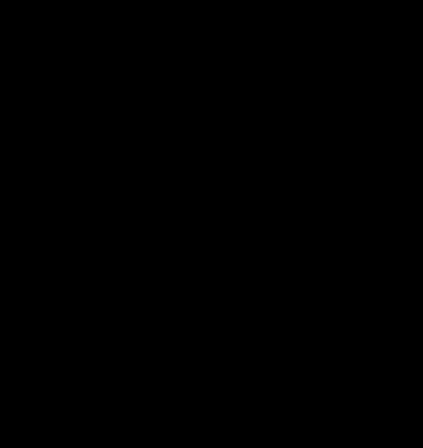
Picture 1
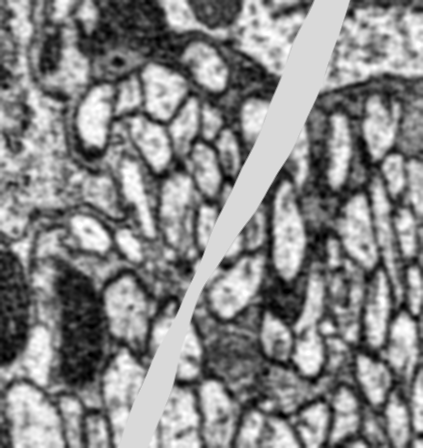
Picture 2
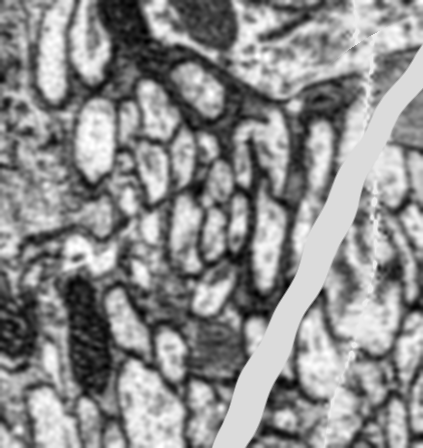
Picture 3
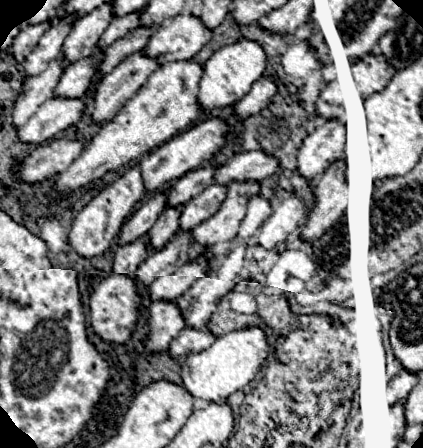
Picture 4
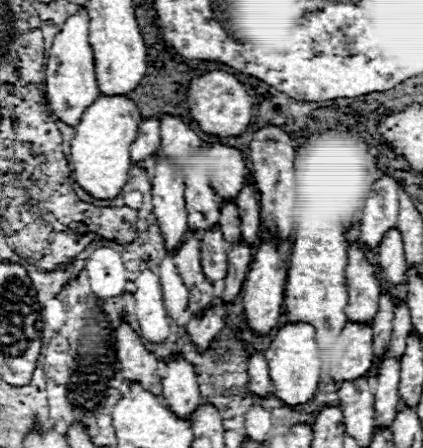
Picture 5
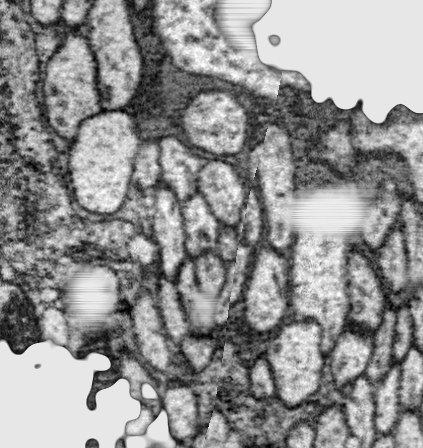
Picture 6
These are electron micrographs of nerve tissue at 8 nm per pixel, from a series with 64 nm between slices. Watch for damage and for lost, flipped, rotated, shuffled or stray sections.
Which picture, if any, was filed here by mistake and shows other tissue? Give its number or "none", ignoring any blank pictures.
none

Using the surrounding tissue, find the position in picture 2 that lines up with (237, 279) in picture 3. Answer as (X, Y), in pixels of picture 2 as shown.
(254, 290)

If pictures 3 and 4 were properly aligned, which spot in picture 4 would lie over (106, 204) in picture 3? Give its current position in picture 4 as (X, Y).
(253, 315)

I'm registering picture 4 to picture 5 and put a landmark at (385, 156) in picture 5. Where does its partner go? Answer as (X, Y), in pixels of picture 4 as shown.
(16, 144)

